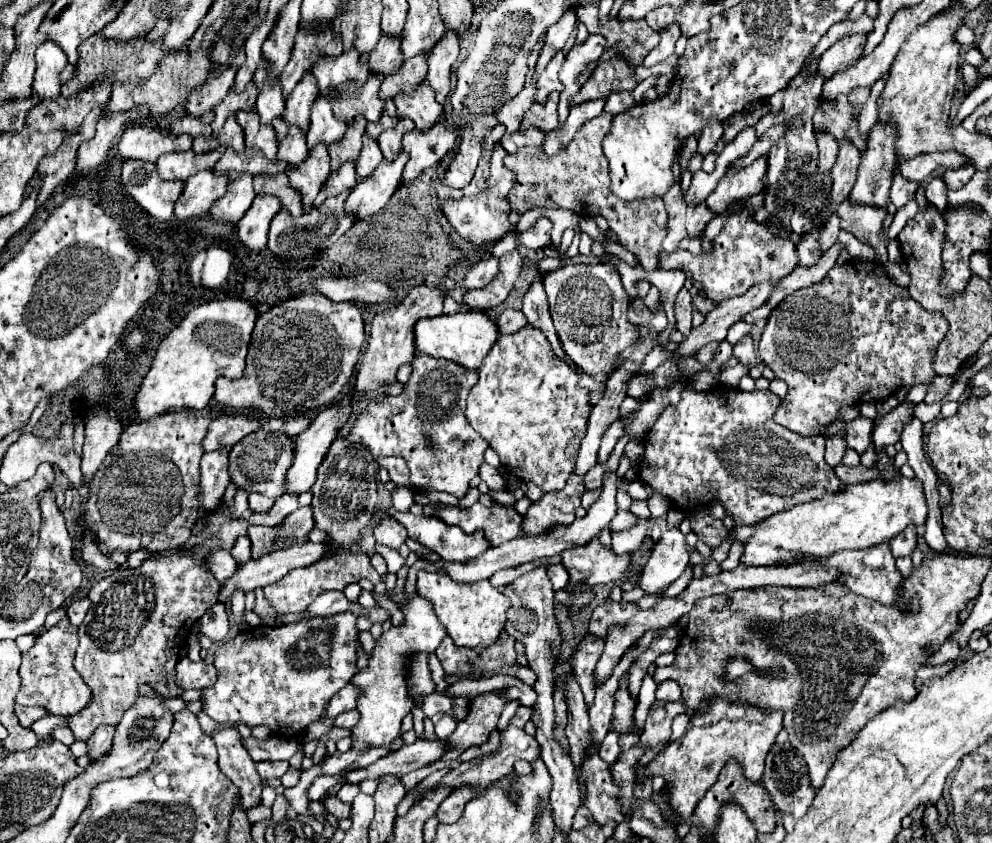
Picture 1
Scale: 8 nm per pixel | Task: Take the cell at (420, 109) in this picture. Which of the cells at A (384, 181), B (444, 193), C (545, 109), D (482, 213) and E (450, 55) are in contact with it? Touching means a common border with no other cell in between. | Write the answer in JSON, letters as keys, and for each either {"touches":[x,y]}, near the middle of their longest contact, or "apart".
{"A":"apart","B":"apart","C":"apart","D":"apart","E":{"touches":[433,91]}}

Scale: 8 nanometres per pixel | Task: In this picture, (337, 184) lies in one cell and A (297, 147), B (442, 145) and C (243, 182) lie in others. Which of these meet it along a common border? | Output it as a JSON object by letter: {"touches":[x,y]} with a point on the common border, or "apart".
{"A":"apart","B":"apart","C":"apart"}

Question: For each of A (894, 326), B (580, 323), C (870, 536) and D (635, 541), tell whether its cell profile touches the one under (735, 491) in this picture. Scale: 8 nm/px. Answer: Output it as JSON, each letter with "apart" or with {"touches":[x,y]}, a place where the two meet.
{"A":{"touches":[791,429]},"B":"apart","C":{"touches":[802,503]},"D":"apart"}

